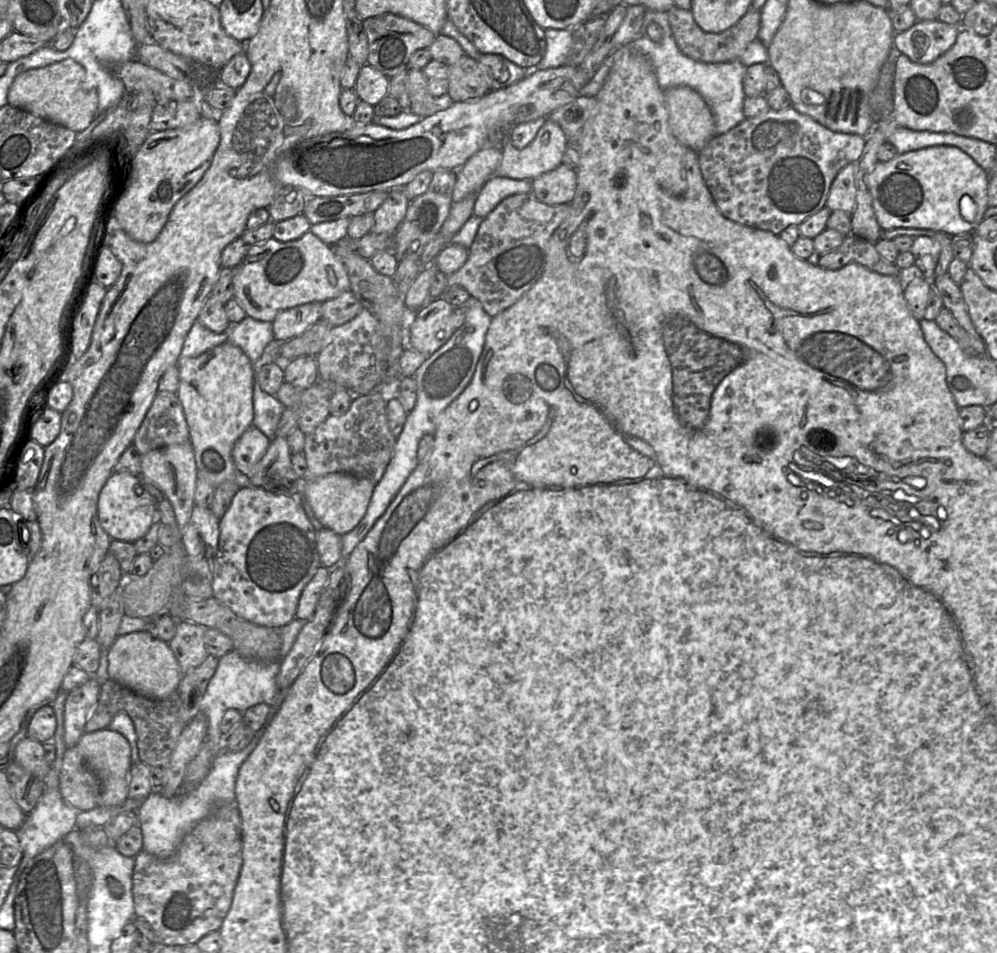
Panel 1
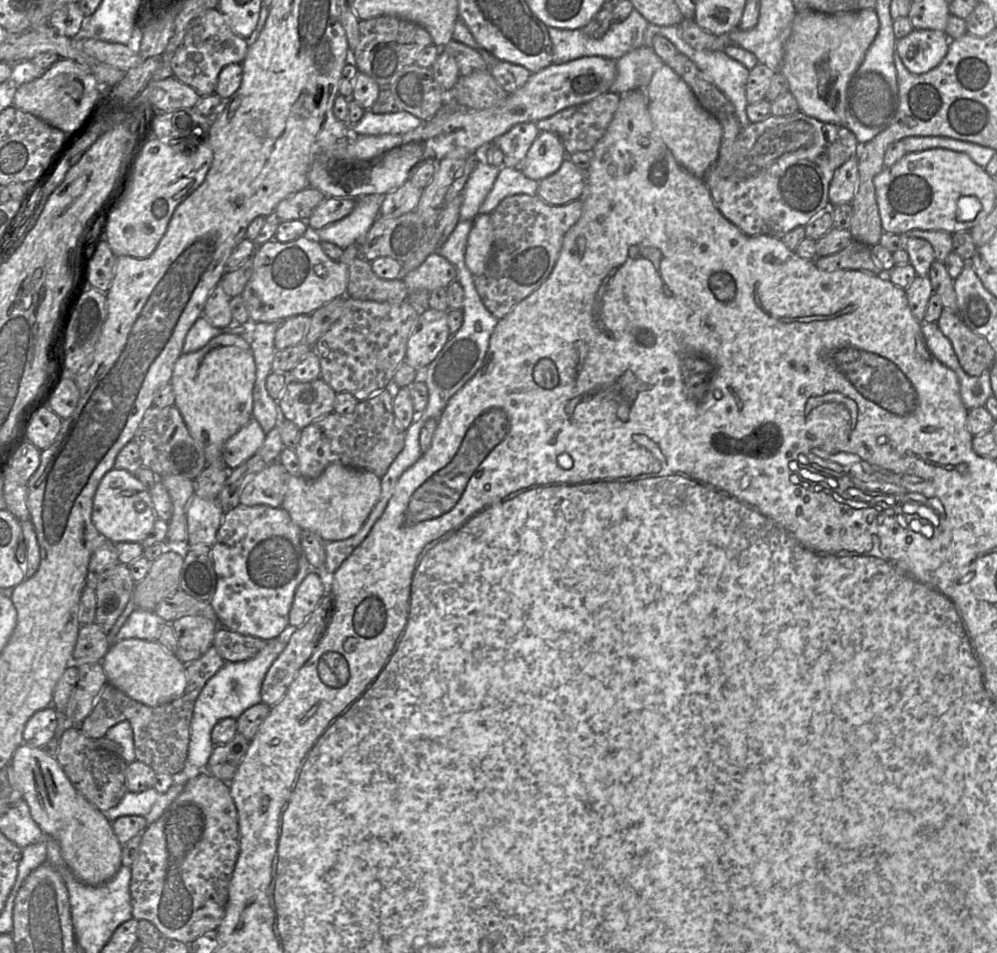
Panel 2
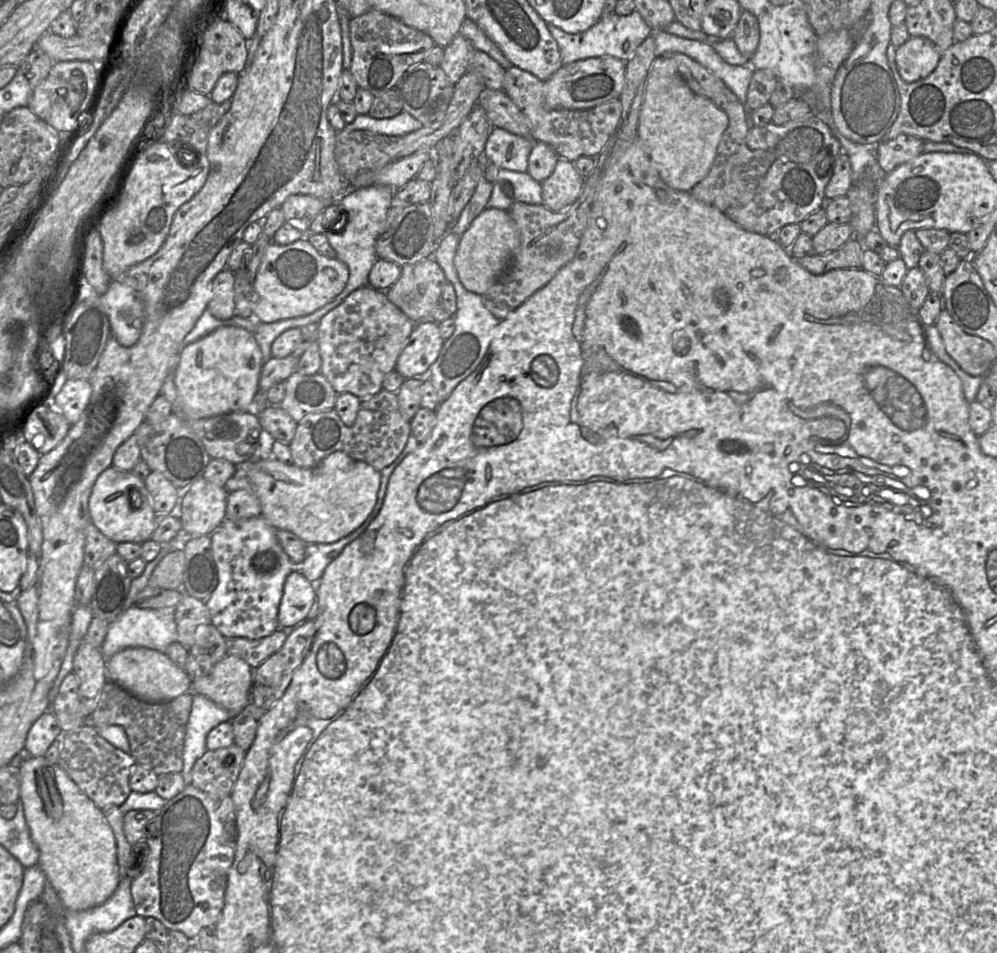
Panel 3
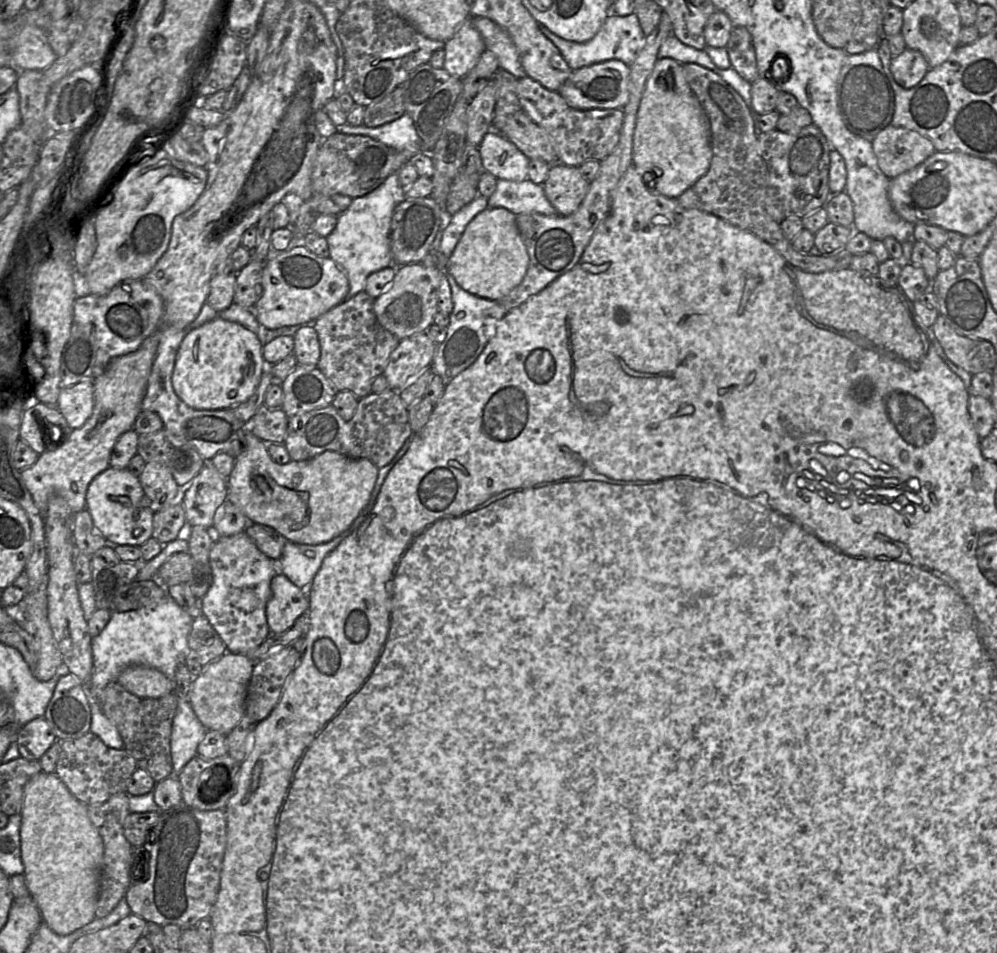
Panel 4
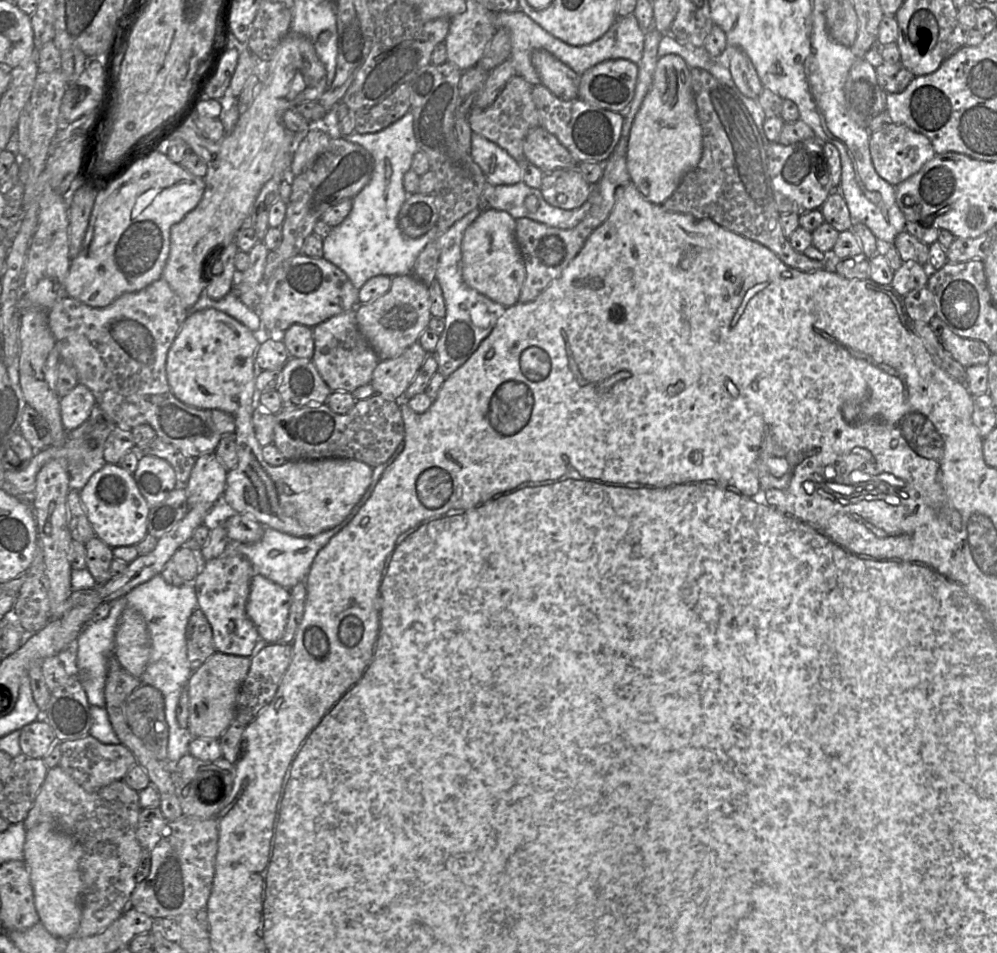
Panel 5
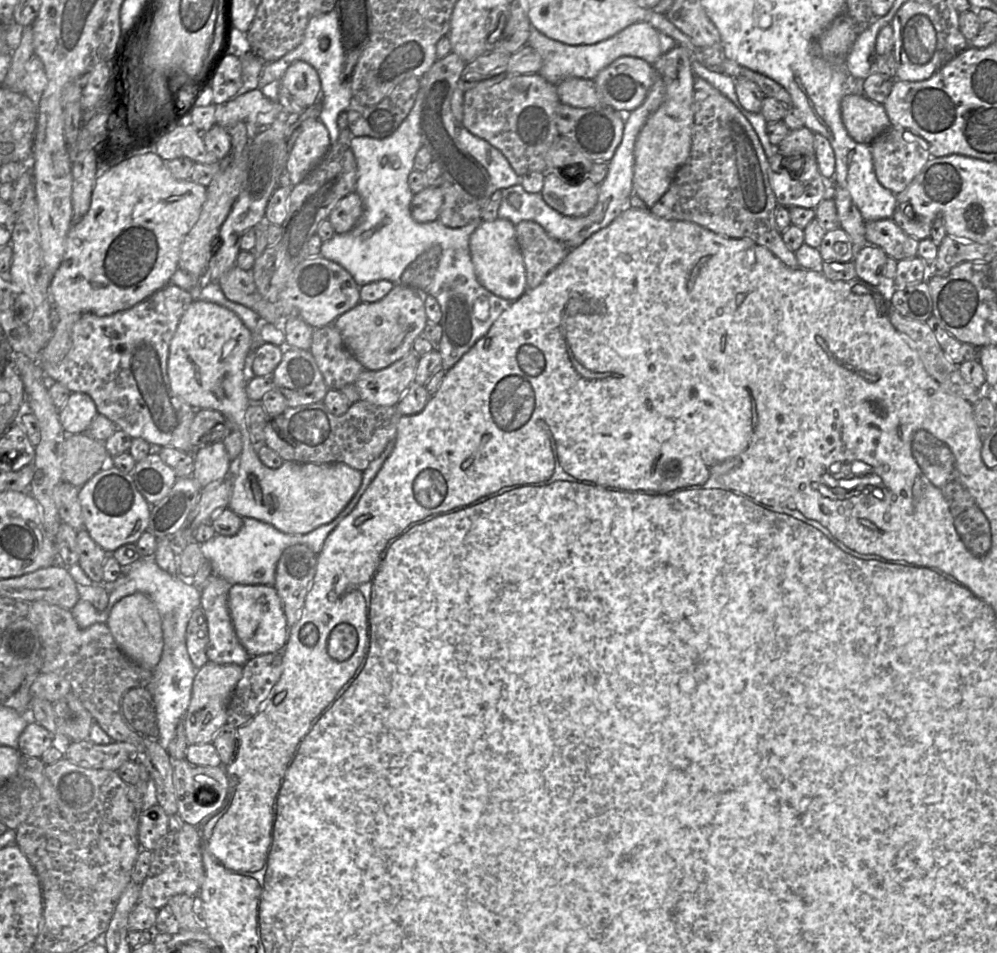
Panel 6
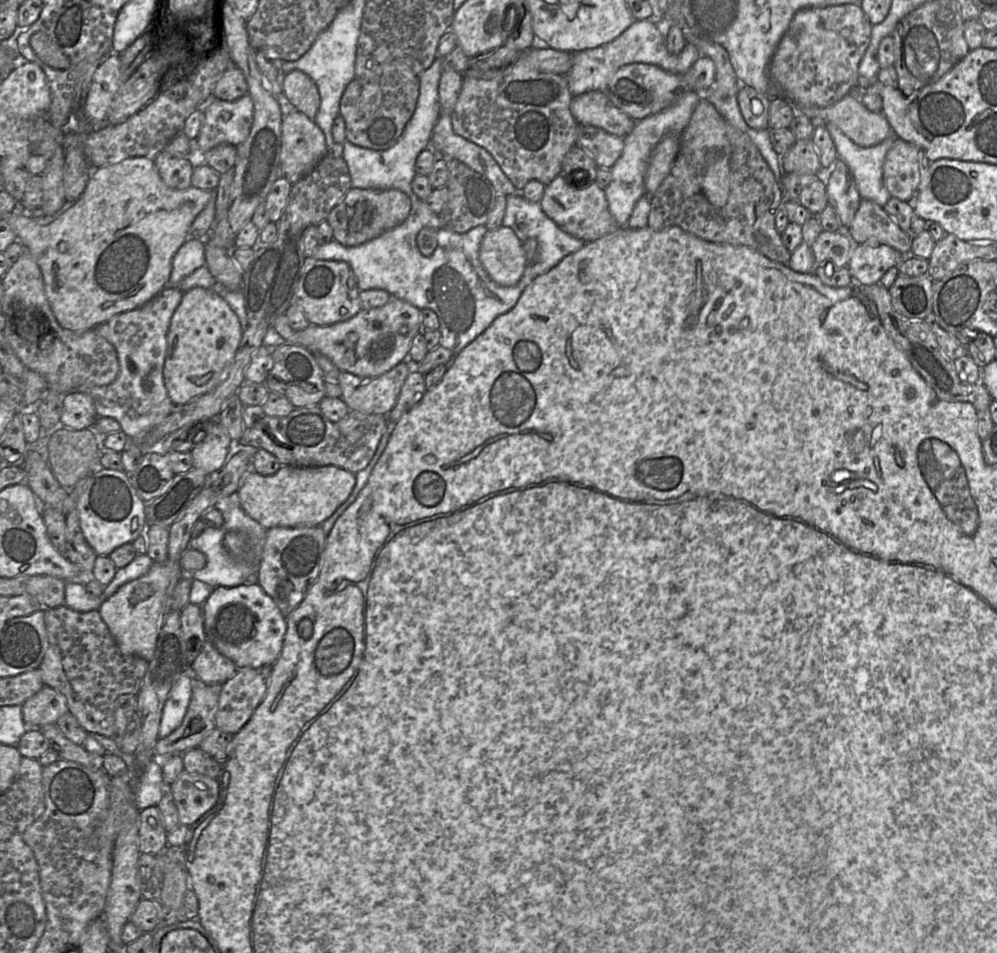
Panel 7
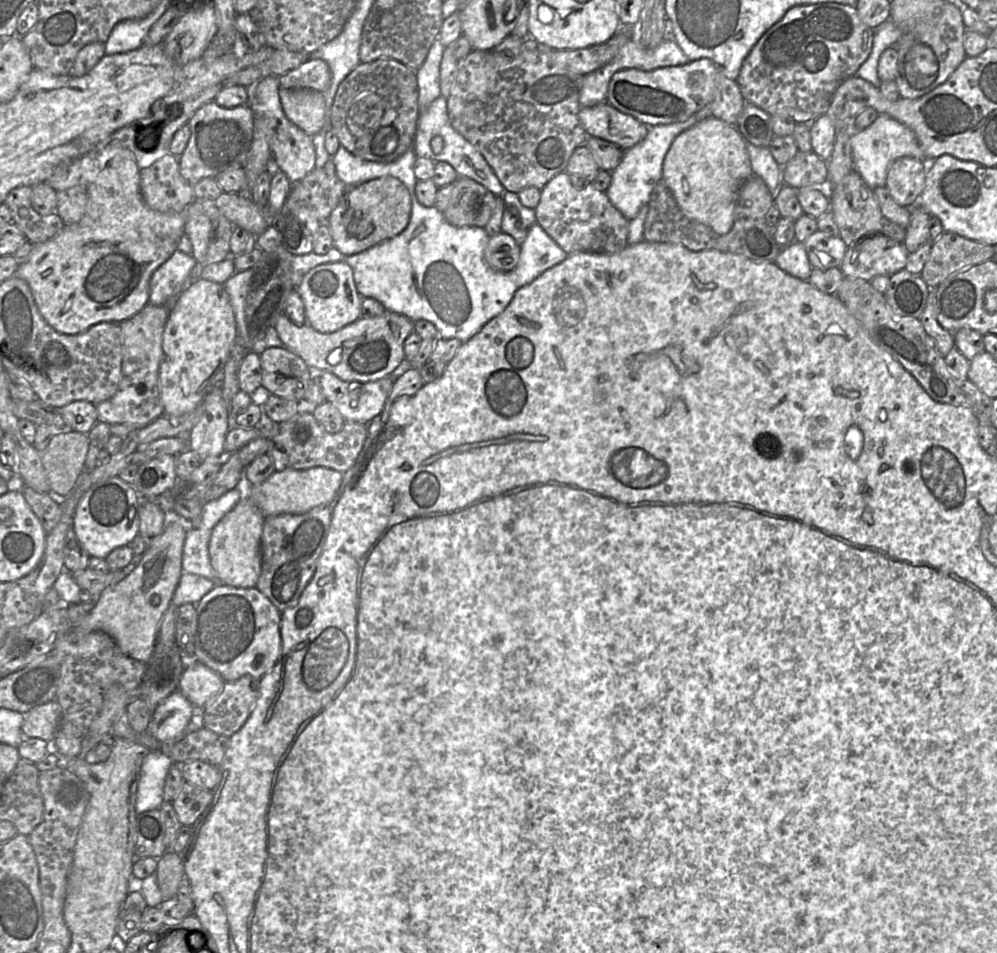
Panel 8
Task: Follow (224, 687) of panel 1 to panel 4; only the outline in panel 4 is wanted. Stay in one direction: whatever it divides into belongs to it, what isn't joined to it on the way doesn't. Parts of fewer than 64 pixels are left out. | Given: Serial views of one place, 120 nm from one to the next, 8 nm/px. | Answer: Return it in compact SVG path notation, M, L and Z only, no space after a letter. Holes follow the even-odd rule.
M178 699L170 741L173 774L179 774L197 755L197 747L207 732L193 711L190 701Z

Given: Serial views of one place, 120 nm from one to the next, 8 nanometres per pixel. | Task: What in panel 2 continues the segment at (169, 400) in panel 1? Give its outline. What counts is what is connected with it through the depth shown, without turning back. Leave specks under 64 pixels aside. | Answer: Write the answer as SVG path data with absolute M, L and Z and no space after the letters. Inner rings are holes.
M153 405L149 408L133 440L139 446L143 466L151 469L157 477L175 474L196 480L207 466L202 446L189 433L182 414L175 405L164 408Z

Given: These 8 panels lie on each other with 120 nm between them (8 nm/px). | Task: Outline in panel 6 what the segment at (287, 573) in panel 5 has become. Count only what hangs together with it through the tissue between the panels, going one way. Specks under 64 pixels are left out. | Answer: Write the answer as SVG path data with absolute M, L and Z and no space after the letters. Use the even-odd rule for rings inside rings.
M391 439L379 457L374 459L363 471L361 485L351 501L331 522L321 525L306 534L286 534L276 529L271 524L254 518L243 518L243 524L234 536L223 536L215 533L208 541L200 544L200 550L204 559L208 560L212 567L212 574L220 576L233 584L243 585L269 585L274 586L277 563L283 551L294 544L305 544L315 554L320 553L327 536L336 528L357 505L359 499L381 469L385 460L392 453L396 439Z

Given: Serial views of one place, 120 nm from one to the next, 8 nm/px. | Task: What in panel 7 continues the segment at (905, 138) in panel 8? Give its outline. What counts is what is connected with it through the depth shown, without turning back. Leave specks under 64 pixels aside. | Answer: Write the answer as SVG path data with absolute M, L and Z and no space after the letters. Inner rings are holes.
M822 123L831 135L838 158L846 163L856 183L861 199L883 207L892 197L883 180L883 165L887 152L897 138L891 134L878 145L861 147L849 139L835 124Z

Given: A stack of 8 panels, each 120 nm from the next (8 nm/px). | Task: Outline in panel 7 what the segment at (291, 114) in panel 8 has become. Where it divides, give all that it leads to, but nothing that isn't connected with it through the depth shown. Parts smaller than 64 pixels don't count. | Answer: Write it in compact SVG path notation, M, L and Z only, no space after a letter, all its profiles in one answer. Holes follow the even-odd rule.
M300 70L285 75L283 93L289 104L308 118L315 118L320 106L320 94L315 82Z

